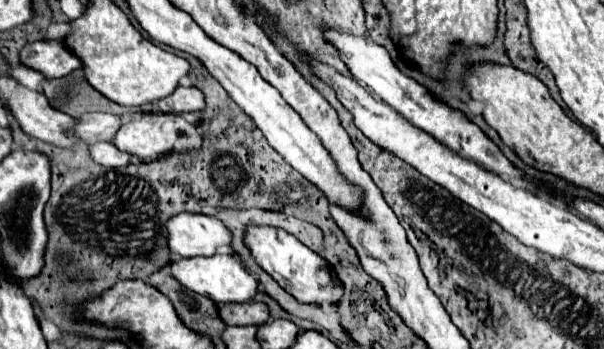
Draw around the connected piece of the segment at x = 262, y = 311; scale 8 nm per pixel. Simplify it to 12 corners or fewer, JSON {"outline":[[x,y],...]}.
{"outline":[[218,303],[228,325],[264,325],[264,303]]}

